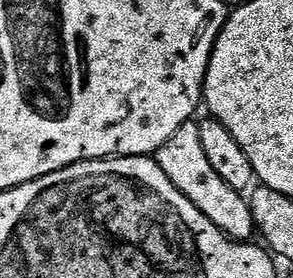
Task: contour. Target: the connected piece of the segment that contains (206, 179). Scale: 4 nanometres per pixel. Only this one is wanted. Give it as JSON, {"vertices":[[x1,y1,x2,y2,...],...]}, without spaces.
{"vertices":[[196,120,183,123,183,127,179,127,179,131,175,131,175,135,171,135,171,139,167,139,167,143,157,149,155,160,163,175,167,175,167,179,171,179,179,192,191,199,191,203,195,203,195,207,199,207,199,211,203,211,203,215,215,223,215,227,222,229,234,241,248,242,254,236,249,202,238,190,227,187,227,183,223,183,223,179,219,179,219,174,212,169,211,162,203,152]]}

